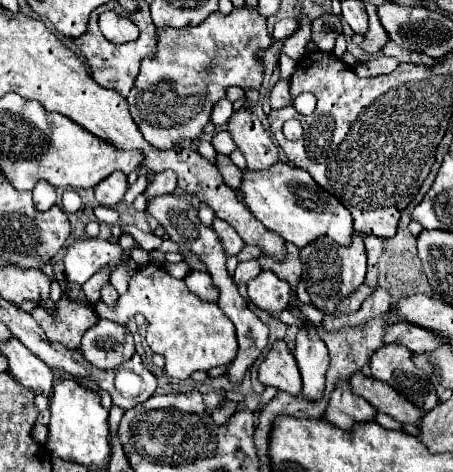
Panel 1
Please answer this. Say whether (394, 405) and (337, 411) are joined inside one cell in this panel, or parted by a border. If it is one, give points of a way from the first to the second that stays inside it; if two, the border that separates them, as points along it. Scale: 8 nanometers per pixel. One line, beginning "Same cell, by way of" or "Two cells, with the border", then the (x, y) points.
Two cells, with the border (349, 381), (352, 392), (367, 400), (377, 410), (377, 413)

